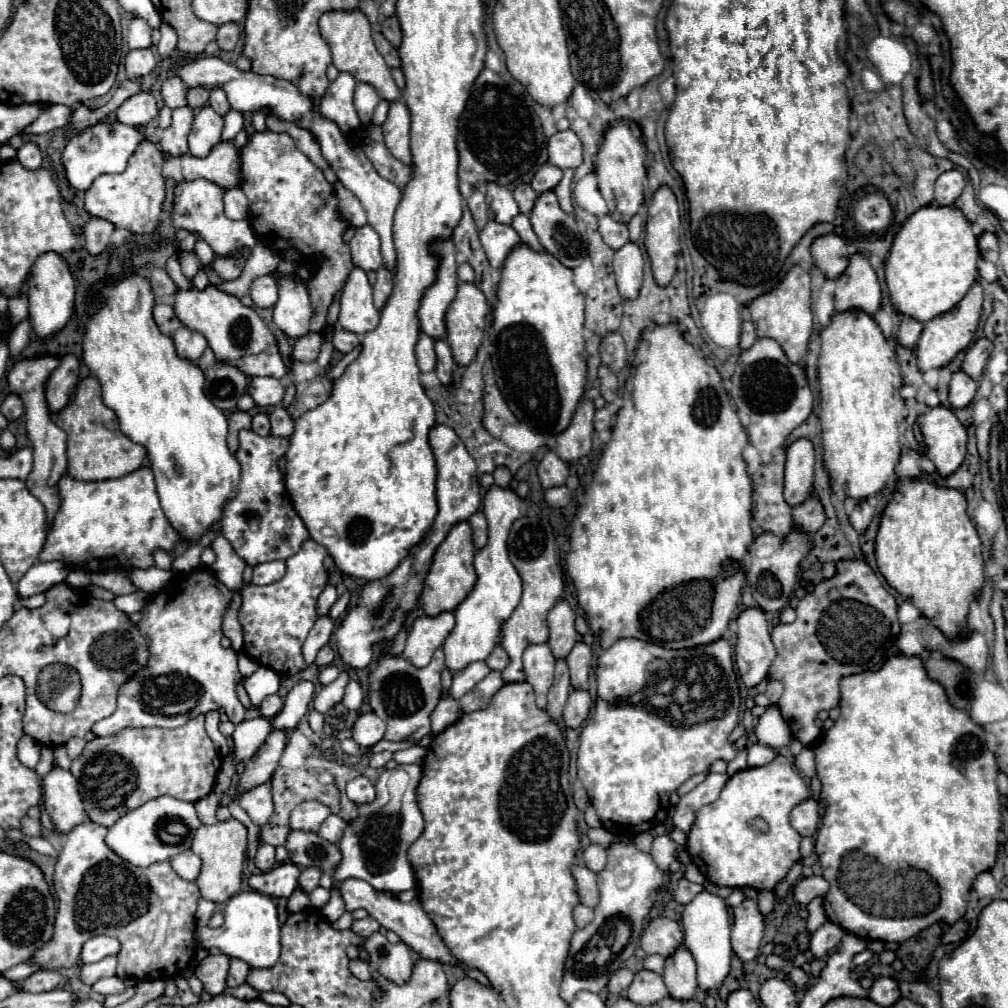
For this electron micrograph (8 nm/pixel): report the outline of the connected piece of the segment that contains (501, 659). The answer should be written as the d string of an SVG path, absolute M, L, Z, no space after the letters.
M496 646L496 648L492 650L492 654L486 658L486 664L488 664L492 670L502 670L502 668L508 664L508 654L506 654L500 646Z

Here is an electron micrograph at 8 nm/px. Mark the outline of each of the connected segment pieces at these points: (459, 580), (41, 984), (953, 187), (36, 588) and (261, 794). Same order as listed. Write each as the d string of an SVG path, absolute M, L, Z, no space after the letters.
M462 520L452 526L446 540L436 548L432 566L430 566L428 576L424 580L420 600L422 600L422 608L428 616L440 614L442 610L454 610L458 606L458 602L462 602L462 598L466 598L466 594L472 590L472 586L476 582L472 558L474 558L472 530L470 530L470 524L466 520Z
M40 970L22 982L22 990L26 992L50 992L60 986L62 986L62 974L58 970Z
M946 170L938 176L938 180L934 182L934 202L940 206L950 206L954 204L954 200L962 194L966 180L962 176L960 170Z
M36 562L20 580L18 594L34 596L46 592L54 584L64 582L68 576L68 566L64 562Z
M270 782L256 786L240 796L240 806L250 814L256 826L264 826L272 814L272 786Z

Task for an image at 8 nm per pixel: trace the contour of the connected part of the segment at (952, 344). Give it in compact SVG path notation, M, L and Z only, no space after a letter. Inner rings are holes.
M974 282L968 290L968 294L948 312L932 318L930 322L924 324L922 336L916 344L916 356L918 356L918 368L930 370L930 368L942 368L946 366L960 350L964 350L978 328L978 320L980 320L980 312L982 312L982 286L978 282Z

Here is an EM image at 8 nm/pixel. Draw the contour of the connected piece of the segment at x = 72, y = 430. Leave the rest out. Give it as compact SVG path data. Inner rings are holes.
M94 376L78 382L70 404L60 410L58 426L68 434L68 474L76 480L110 480L138 470L146 460L146 448L132 442L118 428L118 418L100 396L100 384Z

